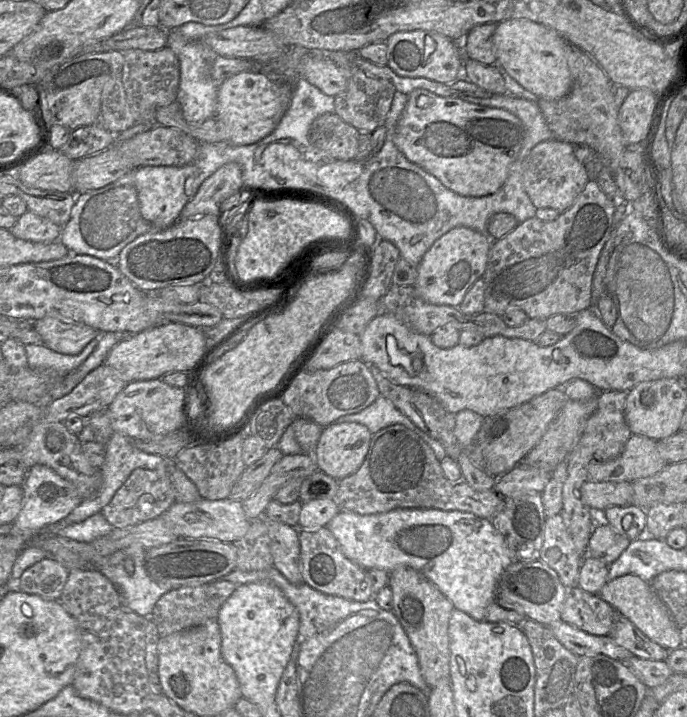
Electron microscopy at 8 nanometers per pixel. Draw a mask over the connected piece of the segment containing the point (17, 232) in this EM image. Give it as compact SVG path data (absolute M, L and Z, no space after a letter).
M27 210L9 231L16 238L47 244L59 238L62 227Z

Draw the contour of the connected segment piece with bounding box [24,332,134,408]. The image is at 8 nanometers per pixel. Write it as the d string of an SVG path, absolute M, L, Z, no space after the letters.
M122 332L99 333L97 337L90 341L77 355L57 353L44 345L24 345L28 367L31 370L39 372L40 374L49 374L59 377L54 380L51 388L39 399L39 401L32 404L44 408L53 401L70 393L90 372L105 362L108 353L114 346L130 335L134 334Z

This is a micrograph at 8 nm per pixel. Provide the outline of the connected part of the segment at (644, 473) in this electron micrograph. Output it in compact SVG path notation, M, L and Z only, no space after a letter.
M631 434L621 454L608 461L592 460L587 466L587 481L633 482L652 476L667 464L661 458L657 441Z

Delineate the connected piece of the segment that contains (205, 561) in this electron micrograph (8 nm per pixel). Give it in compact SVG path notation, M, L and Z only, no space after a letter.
M176 539L145 552L145 568L149 577L170 591L183 587L205 586L236 569L237 549L233 543L213 539Z

